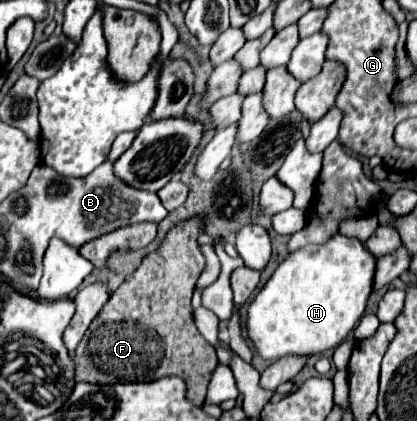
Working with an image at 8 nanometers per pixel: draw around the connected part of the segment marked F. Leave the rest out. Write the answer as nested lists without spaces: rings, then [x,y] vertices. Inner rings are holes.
[[[195,215],[171,227],[161,245],[147,253],[135,273],[109,297],[75,349],[75,381],[115,385],[179,375],[187,383],[191,403],[203,405],[209,379],[219,365],[215,349],[195,327],[191,307],[191,295],[205,269],[205,257],[197,243],[205,225],[205,219]]]

